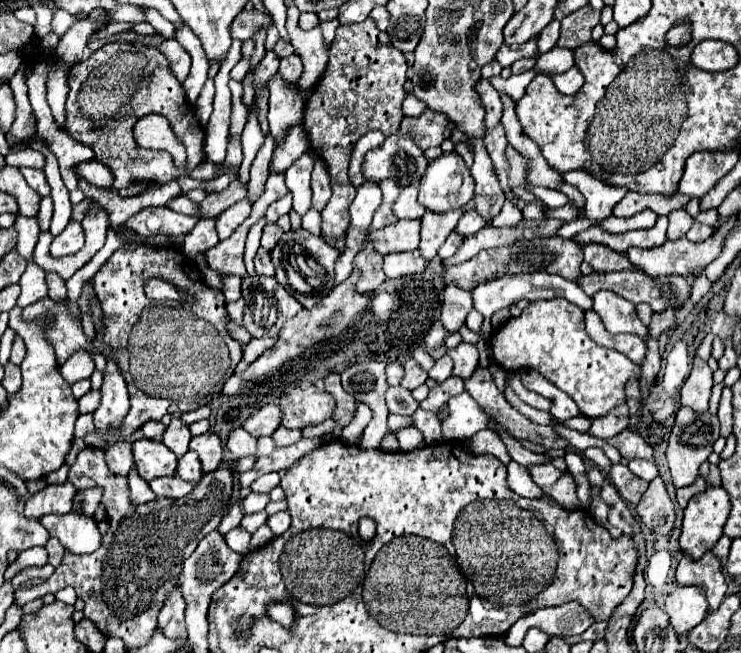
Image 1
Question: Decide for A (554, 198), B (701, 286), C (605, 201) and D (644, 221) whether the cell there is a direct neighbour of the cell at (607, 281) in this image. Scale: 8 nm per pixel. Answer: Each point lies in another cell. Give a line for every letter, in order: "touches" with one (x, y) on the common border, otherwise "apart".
A: apart
B: touches (690, 289)
C: apart
D: apart

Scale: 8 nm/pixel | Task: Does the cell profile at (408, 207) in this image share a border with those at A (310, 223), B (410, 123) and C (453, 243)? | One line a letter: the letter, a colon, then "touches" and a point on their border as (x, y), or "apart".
A: apart
B: apart
C: apart

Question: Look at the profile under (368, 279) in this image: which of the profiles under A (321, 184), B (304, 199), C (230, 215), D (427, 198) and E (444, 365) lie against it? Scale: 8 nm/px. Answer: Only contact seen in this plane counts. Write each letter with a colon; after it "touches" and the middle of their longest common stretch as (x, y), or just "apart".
A: apart
B: apart
C: apart
D: apart
E: apart

